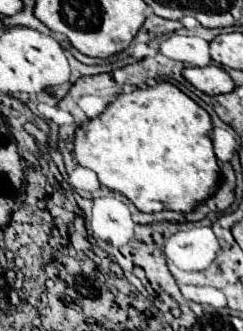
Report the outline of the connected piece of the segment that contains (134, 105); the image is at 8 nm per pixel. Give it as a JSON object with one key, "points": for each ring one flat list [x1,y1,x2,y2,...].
{"points":[[160,82,156,86,150,86,146,90,134,90,132,94,120,94,98,118,94,120,88,120,86,124,78,126,76,132,74,132,74,150,72,154,76,156,76,162,84,168,90,168,96,172,100,184,104,188,108,188,110,192,118,192,122,196,126,196,140,212,162,212,162,210,172,210,172,212,194,212,198,204,204,204,218,188,218,182,220,182,220,168,218,168,218,158,212,150,212,120,210,120,210,114,200,108,194,100,190,100,186,94,182,94,176,86,168,84,168,82]]}

